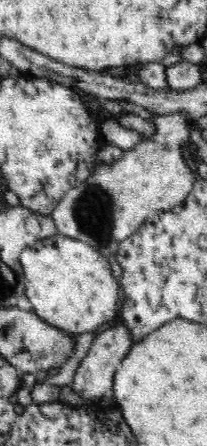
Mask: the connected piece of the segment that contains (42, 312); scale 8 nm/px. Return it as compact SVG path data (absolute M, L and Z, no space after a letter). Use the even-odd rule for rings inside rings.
M57 233L33 243L31 248L21 253L19 259L26 281L23 293L32 303L32 311L51 326L71 335L89 333L99 329L103 323L113 320L119 314L119 293L121 293L119 282L113 276L109 261L88 243Z

